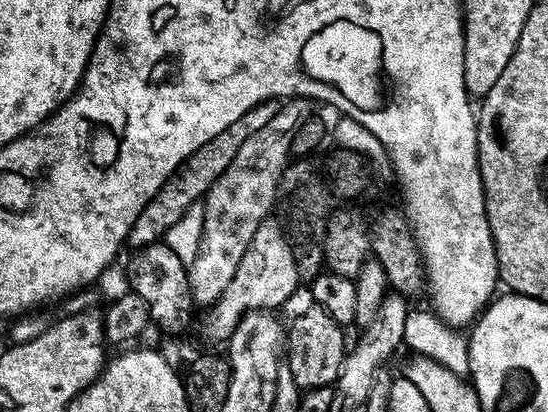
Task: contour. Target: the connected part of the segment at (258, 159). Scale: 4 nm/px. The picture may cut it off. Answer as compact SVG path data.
M290 98L281 105L280 111L262 127L262 132L254 132L246 144L242 144L238 156L222 172L204 202L204 235L196 253L196 259L190 264L188 275L192 285L192 300L197 307L211 308L226 292L226 284L234 280L254 232L264 223L264 219L273 213L272 205L280 194L280 181L288 170L288 158L293 157L292 141L294 132L305 118L309 117L309 99Z

